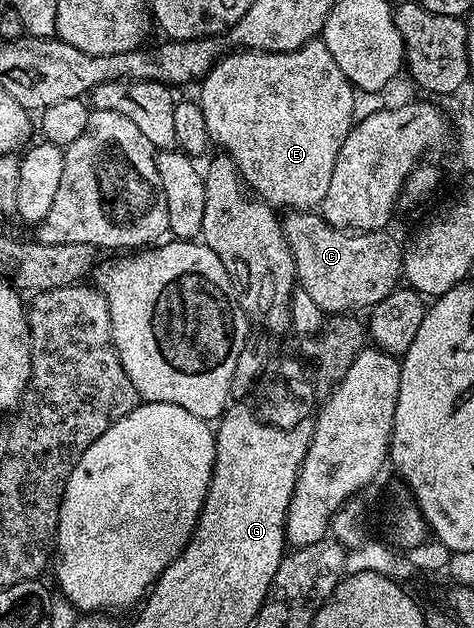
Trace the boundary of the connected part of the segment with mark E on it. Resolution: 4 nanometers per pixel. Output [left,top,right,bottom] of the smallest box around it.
[198,38,356,212]

